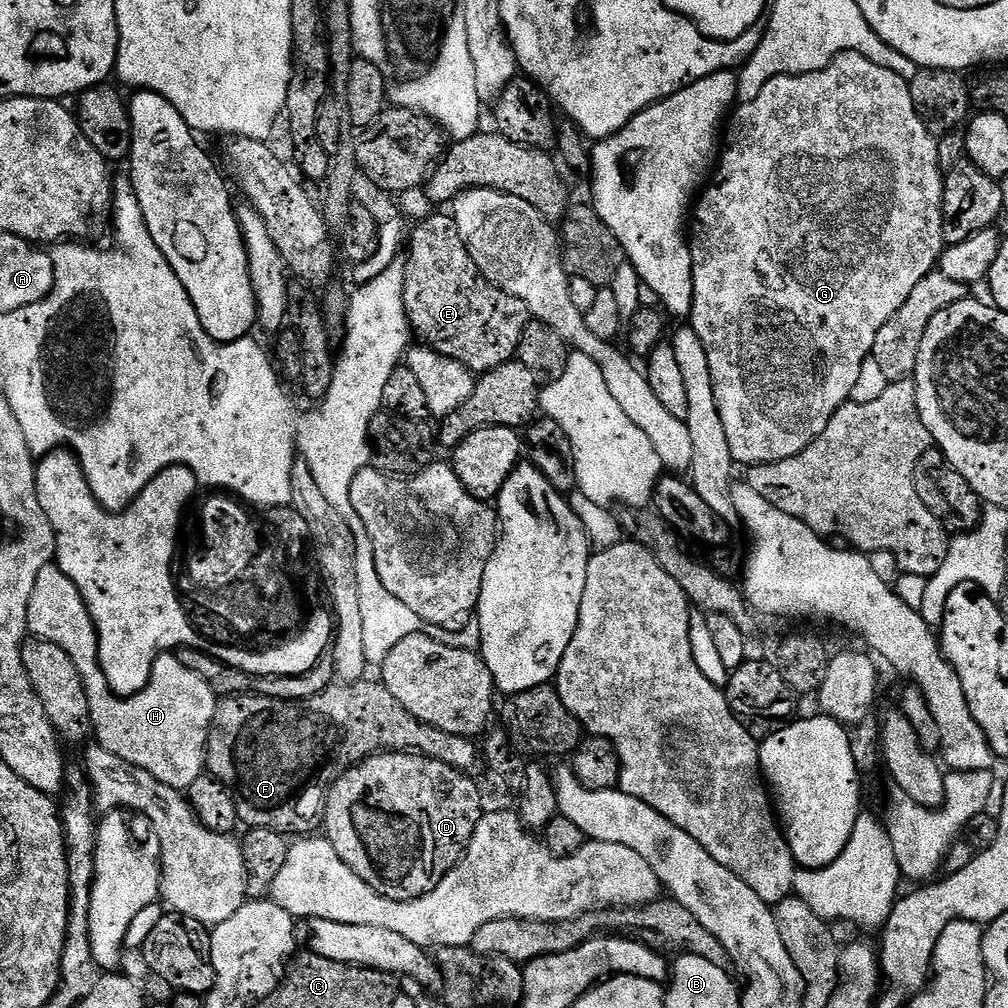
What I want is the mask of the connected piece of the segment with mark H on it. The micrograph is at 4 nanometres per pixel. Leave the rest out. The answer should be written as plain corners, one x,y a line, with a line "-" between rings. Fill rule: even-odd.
55,562
38,570
34,594
30,594
28,630
35,639
54,642
54,646
66,650
66,654
70,654
70,662
78,666
78,674
82,674
82,686
86,686
86,698
90,702
94,740
99,747
110,750
110,754
118,754
118,758
126,758
126,762
134,766
142,766
146,774
154,774
158,782
166,782
166,786
171,788
187,790
205,771
204,751
208,749
208,731
216,713
218,697
204,679
194,674
194,670
186,670
186,666
182,666
179,655
160,655
152,667
150,682
136,696
115,696
106,682
106,674
102,674
96,627
86,602
78,586
74,586
74,582
62,574

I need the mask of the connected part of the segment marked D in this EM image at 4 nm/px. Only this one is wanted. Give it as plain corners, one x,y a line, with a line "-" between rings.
379,752
355,764
328,789
322,817
322,828
328,831
326,839
334,846
338,858
378,894
391,900
422,898
464,856
486,811
485,805
480,805
480,788
472,778
454,766
446,766
446,762
415,752

